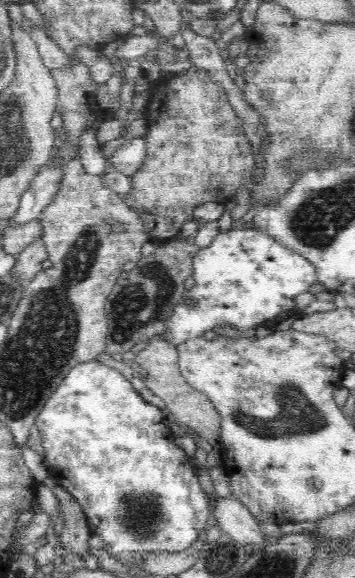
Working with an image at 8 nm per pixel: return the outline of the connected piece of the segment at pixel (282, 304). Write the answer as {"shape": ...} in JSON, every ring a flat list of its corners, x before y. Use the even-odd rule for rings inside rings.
{"shape":[[240,224,224,233,219,233,209,246,200,247,198,253,193,257,192,269,195,285,191,290,186,290,185,296,193,299,193,306,185,304,184,299,177,302,177,306,173,306,173,314,165,322,165,330,161,334,165,340,175,346,184,343,187,339,199,337,207,330,213,331,221,324,241,330,254,328,258,332,273,328,283,312,289,314,291,311,296,314,292,298,297,294,308,292,309,287,316,282,316,270,306,258,275,242,268,234]]}

